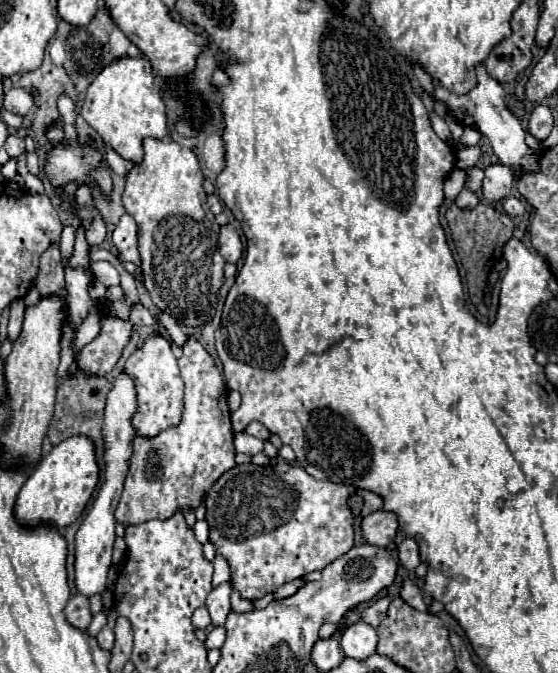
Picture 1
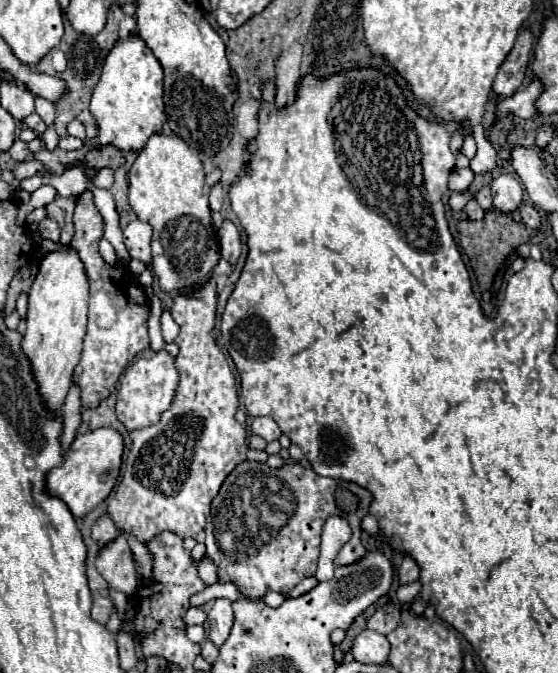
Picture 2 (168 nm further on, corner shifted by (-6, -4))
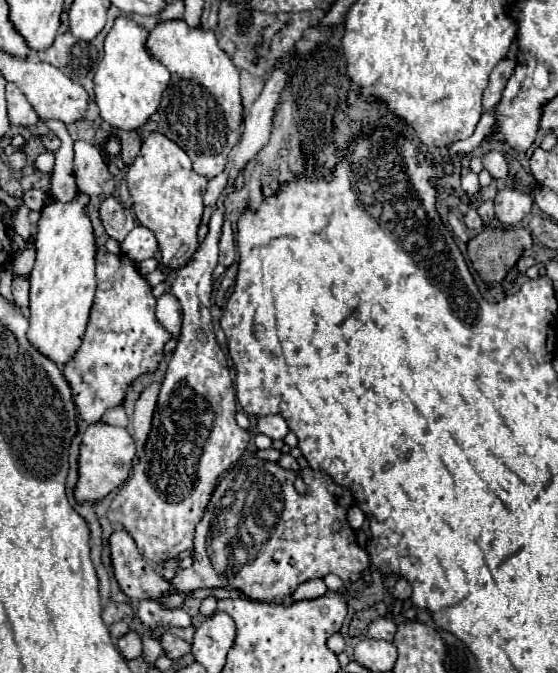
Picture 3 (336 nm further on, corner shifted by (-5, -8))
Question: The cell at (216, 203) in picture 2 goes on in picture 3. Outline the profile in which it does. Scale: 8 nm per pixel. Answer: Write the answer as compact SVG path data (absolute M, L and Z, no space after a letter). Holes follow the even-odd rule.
M223 171L221 175L213 177L207 185L207 191L205 191L205 197L203 197L203 205L207 207L215 207L215 199L219 199L223 187L227 185L227 171Z

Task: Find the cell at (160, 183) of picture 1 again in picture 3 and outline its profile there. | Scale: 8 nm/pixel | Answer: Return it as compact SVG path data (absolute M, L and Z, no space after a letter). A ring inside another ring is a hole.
M153 131L143 141L139 155L129 167L127 185L139 223L151 229L159 241L161 263L171 269L183 267L195 253L195 247L199 247L197 229L203 215L203 191L207 189L207 179L193 171L189 155L179 145L163 133Z

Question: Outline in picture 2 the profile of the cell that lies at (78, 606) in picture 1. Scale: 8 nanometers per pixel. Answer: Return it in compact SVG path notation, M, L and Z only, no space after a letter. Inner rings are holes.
M96 597L94 603L92 603L92 619L96 623L106 623L108 621L108 615L114 611L114 603L112 599L104 599L104 597Z

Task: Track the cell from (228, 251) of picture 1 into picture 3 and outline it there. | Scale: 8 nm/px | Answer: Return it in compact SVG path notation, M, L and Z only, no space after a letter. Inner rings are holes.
M225 221L223 225L223 235L219 241L219 263L229 267L235 261L235 235L231 229L231 223Z

